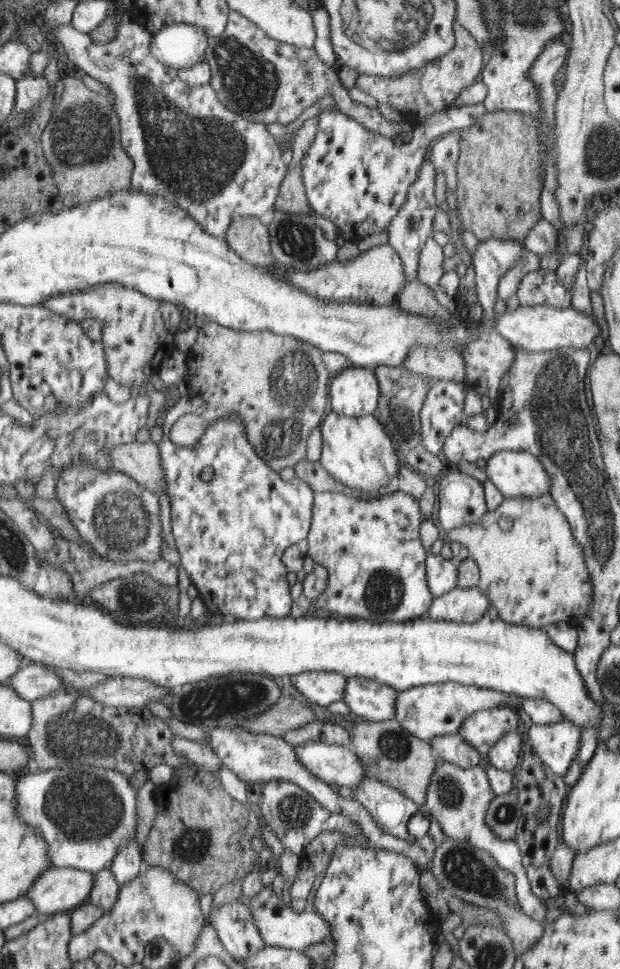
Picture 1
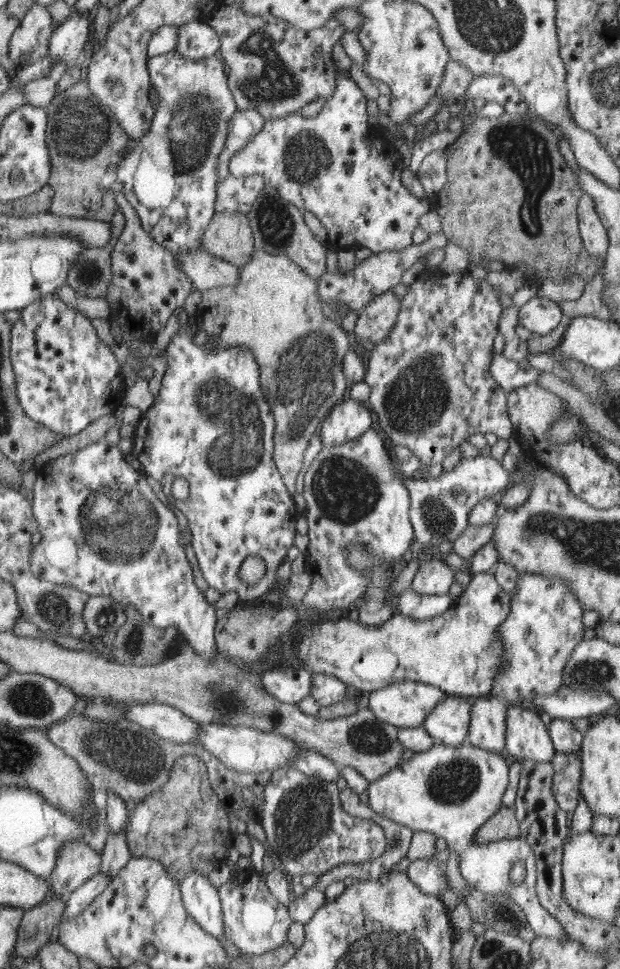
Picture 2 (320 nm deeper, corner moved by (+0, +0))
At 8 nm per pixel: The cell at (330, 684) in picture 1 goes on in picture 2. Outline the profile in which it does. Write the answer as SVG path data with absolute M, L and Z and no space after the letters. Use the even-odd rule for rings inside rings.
M304 668L267 671L262 674L262 685L268 695L292 705L313 694L313 676Z

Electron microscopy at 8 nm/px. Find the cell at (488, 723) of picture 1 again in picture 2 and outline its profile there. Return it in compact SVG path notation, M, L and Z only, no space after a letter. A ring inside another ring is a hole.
M449 696L438 701L422 725L433 738L434 744L462 745L468 740L471 710L472 705L464 698Z

